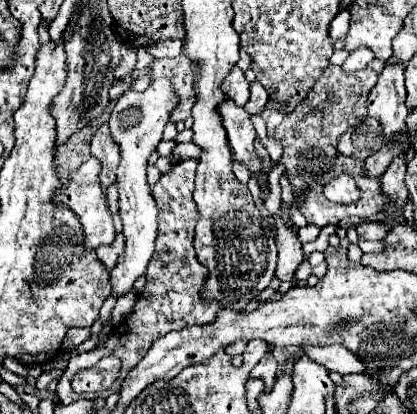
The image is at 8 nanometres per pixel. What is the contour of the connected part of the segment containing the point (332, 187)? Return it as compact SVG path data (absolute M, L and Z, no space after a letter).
M340 173L338 177L330 179L324 185L324 195L326 195L326 199L336 201L336 203L352 203L352 201L360 199L356 179L353 179L350 173Z

